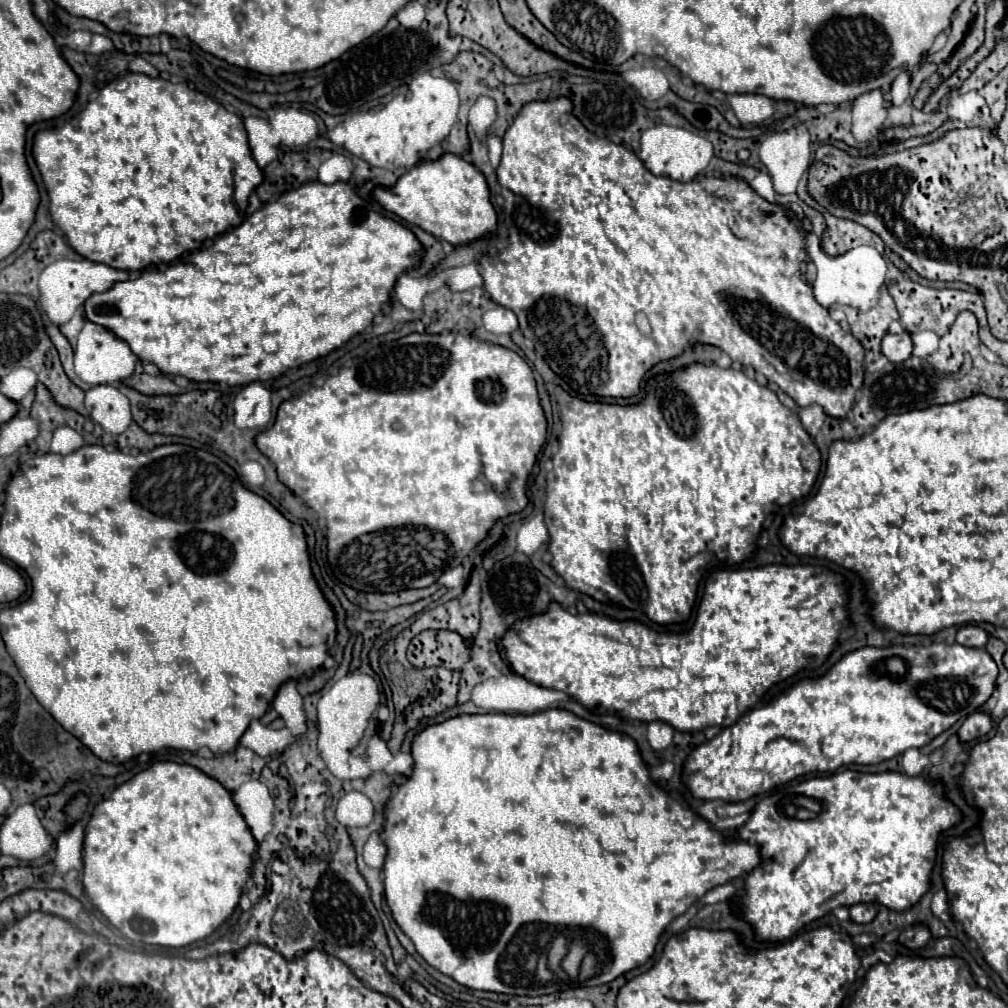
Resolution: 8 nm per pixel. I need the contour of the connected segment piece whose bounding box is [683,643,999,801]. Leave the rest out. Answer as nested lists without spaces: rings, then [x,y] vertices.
[[[959,643],[863,647],[839,659],[823,677],[803,679],[765,707],[745,713],[735,725],[697,747],[685,761],[683,781],[697,799],[745,801],[807,773],[827,773],[843,765],[875,765],[911,747],[925,747],[959,719],[981,709],[995,689],[997,663],[985,649]]]

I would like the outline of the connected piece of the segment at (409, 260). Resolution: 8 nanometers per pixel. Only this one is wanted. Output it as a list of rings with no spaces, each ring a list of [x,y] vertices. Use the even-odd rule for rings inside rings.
[[[319,181],[307,183],[299,189],[283,193],[273,203],[265,203],[263,209],[251,213],[241,225],[219,235],[209,249],[193,251],[185,259],[169,265],[161,273],[159,273],[159,269],[147,269],[135,281],[121,281],[121,283],[115,283],[105,293],[93,293],[85,301],[85,317],[89,321],[95,321],[95,323],[111,329],[117,337],[125,339],[129,343],[131,351],[143,363],[147,363],[147,361],[155,363],[161,369],[161,373],[165,373],[165,375],[183,375],[193,381],[217,381],[217,383],[223,381],[227,385],[249,385],[253,381],[277,379],[289,369],[301,367],[303,363],[329,355],[331,351],[345,345],[351,337],[363,333],[373,323],[373,319],[383,311],[383,305],[391,305],[391,291],[393,291],[399,275],[421,265],[423,245],[415,237],[415,233],[409,231],[407,227],[403,227],[401,223],[395,223],[393,219],[379,219],[377,211],[365,211],[365,209],[367,209],[365,199],[355,191],[353,185],[349,185],[345,181],[337,181],[333,185],[323,185]]]

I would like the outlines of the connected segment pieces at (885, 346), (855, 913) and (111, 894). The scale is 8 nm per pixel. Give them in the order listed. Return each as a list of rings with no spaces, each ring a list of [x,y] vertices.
[[[903,331],[899,335],[887,333],[887,337],[883,337],[883,341],[881,341],[881,351],[889,361],[903,363],[907,357],[911,357],[911,351],[913,351],[911,335],[907,331]]]
[[[857,903],[853,907],[849,907],[849,915],[851,915],[851,921],[855,923],[869,923],[873,921],[877,909],[873,903]]]
[[[159,761],[159,763],[153,763],[149,769],[137,773],[131,781],[117,787],[113,791],[111,799],[99,801],[99,805],[93,809],[91,821],[85,829],[83,851],[85,851],[85,867],[83,867],[85,893],[93,901],[93,905],[109,919],[111,925],[115,925],[125,937],[129,937],[133,941],[143,941],[149,945],[163,945],[163,947],[187,947],[195,941],[203,941],[209,935],[213,935],[231,917],[231,913],[239,905],[243,887],[251,879],[253,853],[257,851],[257,841],[255,841],[249,825],[245,823],[243,815],[239,813],[231,791],[227,791],[217,779],[205,775],[203,771],[199,771],[197,767],[191,767],[191,765]]]

